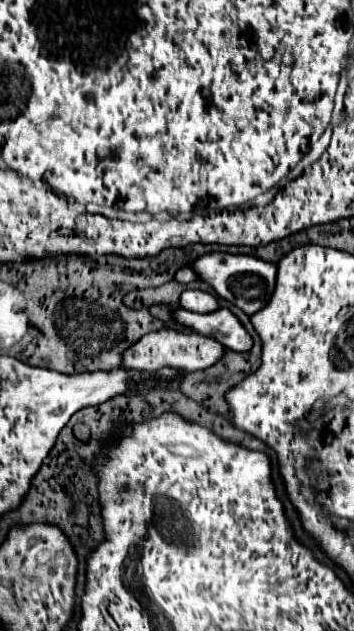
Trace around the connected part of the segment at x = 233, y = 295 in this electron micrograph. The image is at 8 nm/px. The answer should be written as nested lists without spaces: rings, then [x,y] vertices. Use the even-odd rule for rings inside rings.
[[[230,253],[204,255],[192,263],[192,269],[206,283],[210,283],[222,299],[240,307],[246,315],[254,315],[264,305],[268,305],[268,301],[274,293],[274,287],[276,287],[276,271],[278,271],[276,263],[268,263],[268,261],[262,261],[252,255],[230,255]]]

